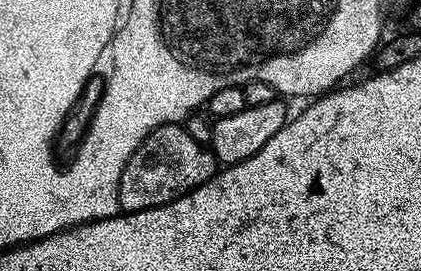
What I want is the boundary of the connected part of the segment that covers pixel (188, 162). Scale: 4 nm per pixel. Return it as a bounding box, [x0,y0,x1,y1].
[119,124,217,213]

